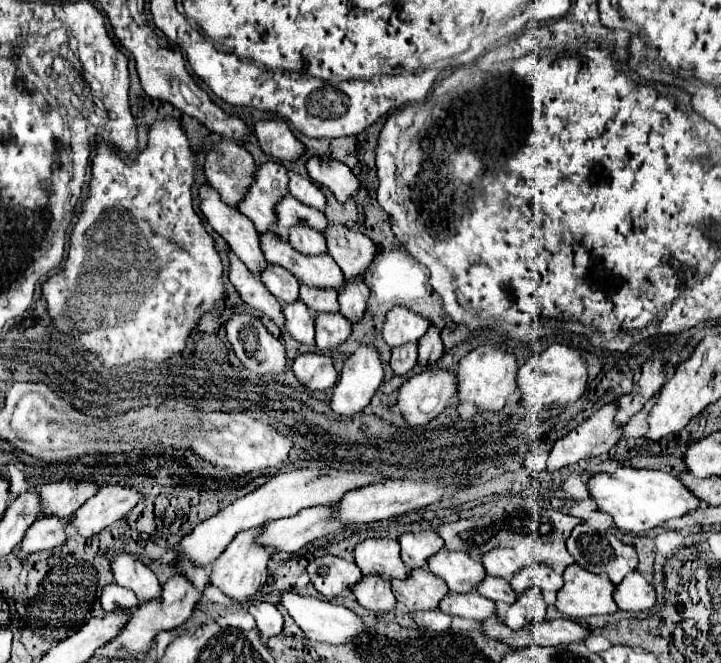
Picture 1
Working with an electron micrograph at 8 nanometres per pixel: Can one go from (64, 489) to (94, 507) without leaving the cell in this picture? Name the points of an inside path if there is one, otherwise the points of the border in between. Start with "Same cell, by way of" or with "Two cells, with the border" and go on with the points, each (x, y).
Two cells, with the border (67, 519), (70, 515), (73, 515), (73, 512), (77, 511), (78, 507), (81, 507), (89, 498), (95, 496), (98, 492), (98, 487)

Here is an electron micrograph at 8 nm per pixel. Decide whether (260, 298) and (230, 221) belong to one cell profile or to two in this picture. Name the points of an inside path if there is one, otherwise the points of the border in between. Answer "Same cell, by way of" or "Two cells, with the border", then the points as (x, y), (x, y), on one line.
Two cells, with the border (230, 251), (233, 251), (234, 255), (238, 256), (238, 259), (245, 264), (250, 273), (260, 278)

